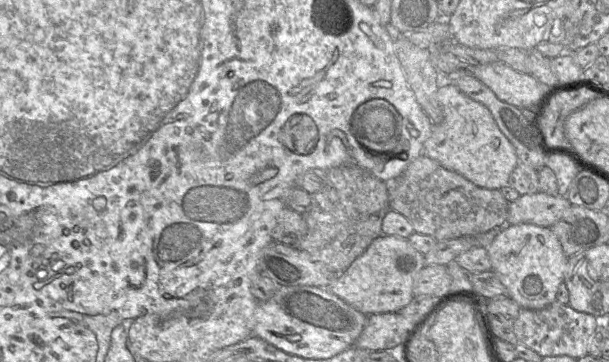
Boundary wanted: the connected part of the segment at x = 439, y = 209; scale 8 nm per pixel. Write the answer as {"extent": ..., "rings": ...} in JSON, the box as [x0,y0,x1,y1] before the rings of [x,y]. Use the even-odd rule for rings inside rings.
{"extent":[390,154,509,241],"rings":[[[425,154],[412,160],[403,173],[390,184],[390,208],[405,216],[416,233],[432,236],[437,241],[481,235],[492,229],[501,229],[507,223],[508,206],[509,202],[500,190],[478,187]]]}

